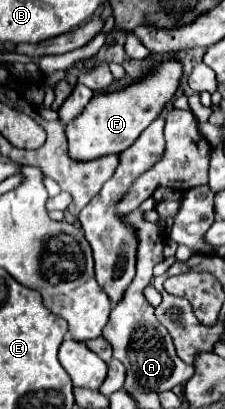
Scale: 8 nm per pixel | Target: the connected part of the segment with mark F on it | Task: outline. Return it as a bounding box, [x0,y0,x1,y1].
[66,59,184,161]

